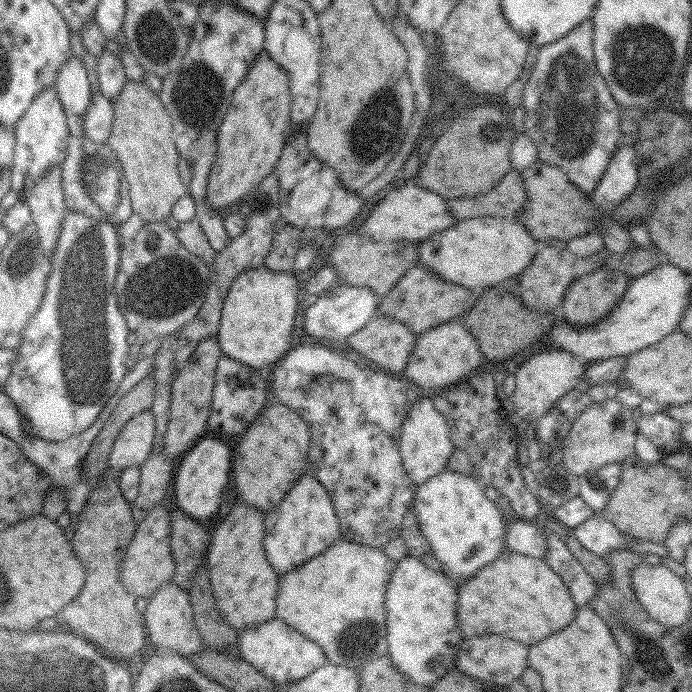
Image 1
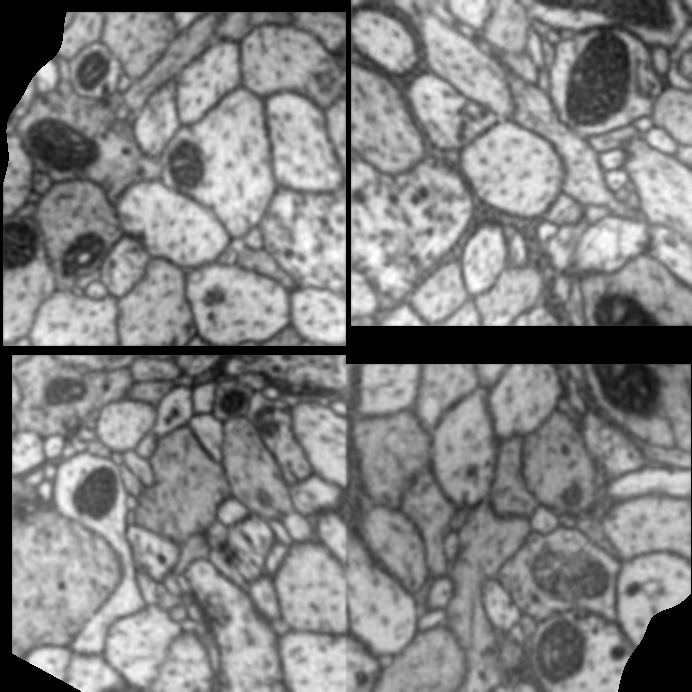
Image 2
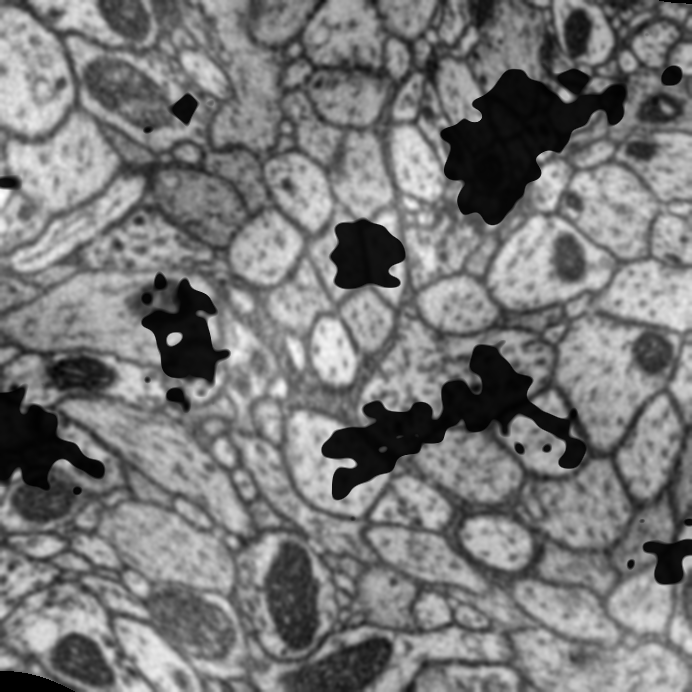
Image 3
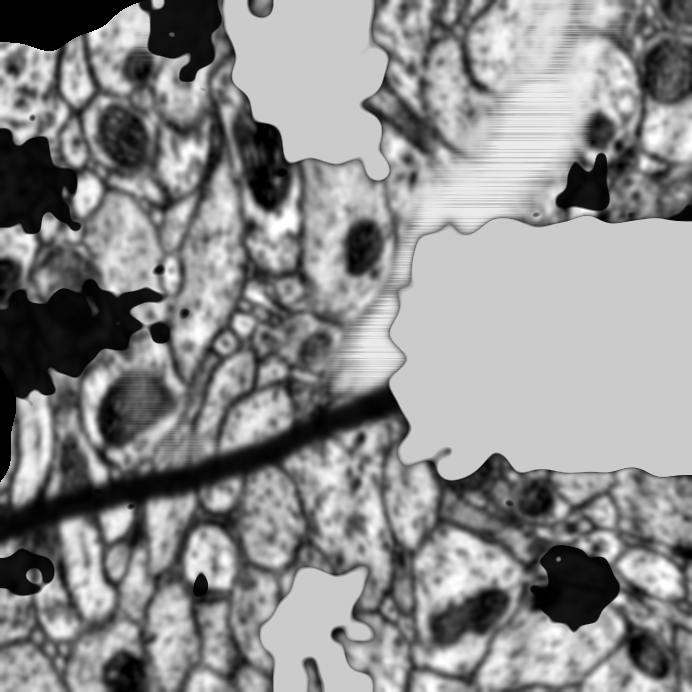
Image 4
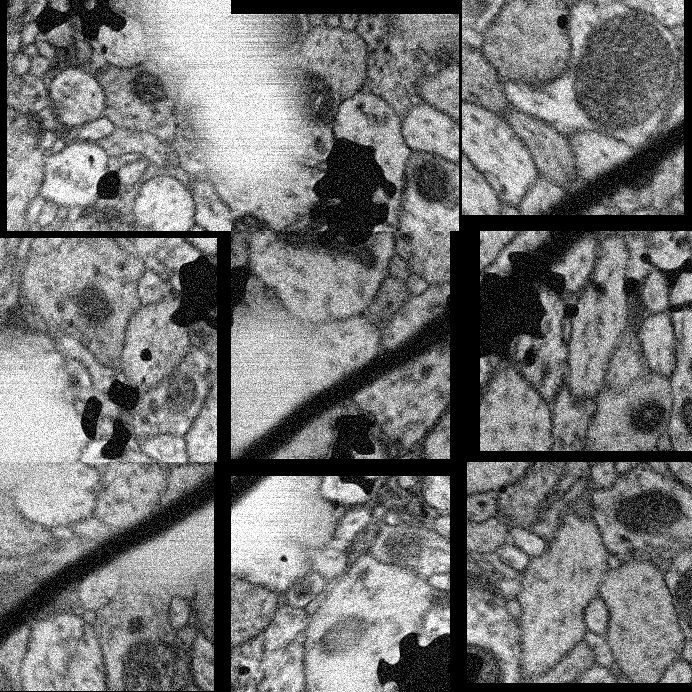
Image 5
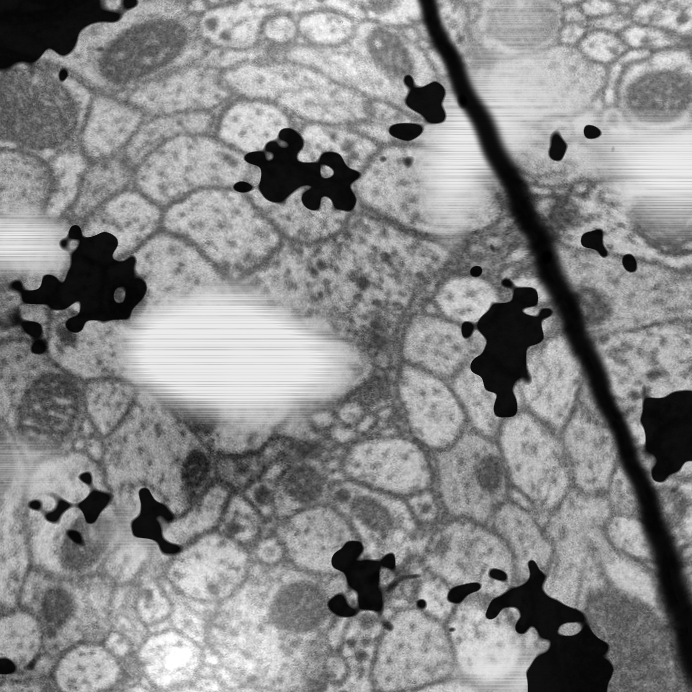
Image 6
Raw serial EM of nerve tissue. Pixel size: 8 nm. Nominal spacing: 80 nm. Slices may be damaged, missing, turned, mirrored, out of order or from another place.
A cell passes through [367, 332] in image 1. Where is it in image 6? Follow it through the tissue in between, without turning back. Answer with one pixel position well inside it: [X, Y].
[436, 343]

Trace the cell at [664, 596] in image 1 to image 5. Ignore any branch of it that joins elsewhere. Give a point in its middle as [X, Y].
[164, 211]

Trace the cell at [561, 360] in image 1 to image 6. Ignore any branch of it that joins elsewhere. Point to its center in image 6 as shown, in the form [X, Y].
[392, 462]

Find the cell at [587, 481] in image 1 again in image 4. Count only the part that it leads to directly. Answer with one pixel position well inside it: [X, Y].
[601, 514]

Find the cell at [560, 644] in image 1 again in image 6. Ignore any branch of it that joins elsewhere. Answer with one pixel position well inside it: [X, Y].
[70, 522]

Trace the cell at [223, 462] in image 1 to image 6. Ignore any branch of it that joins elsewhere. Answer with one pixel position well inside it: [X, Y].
[257, 127]

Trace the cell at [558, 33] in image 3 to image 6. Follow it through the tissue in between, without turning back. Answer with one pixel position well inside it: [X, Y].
[170, 661]

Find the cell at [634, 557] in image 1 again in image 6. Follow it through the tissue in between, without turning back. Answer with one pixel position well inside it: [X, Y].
[74, 612]

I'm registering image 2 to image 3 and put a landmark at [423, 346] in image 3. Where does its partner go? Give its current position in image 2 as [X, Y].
[382, 268]

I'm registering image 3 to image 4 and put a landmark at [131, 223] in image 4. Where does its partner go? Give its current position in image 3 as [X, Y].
[135, 522]

